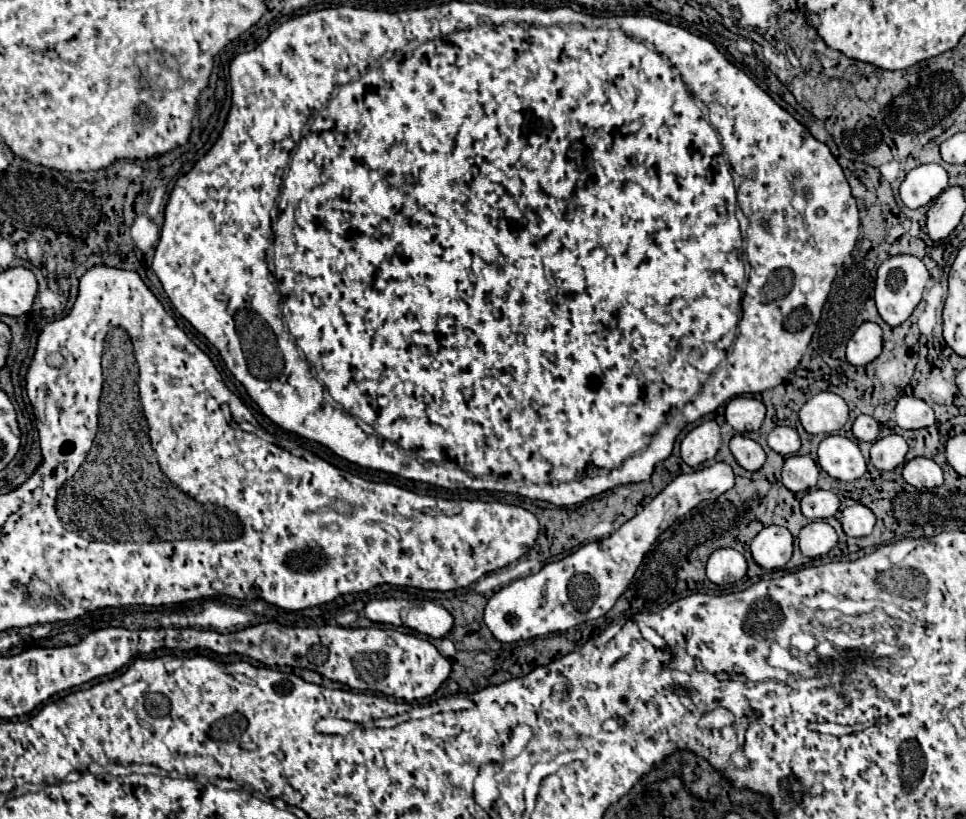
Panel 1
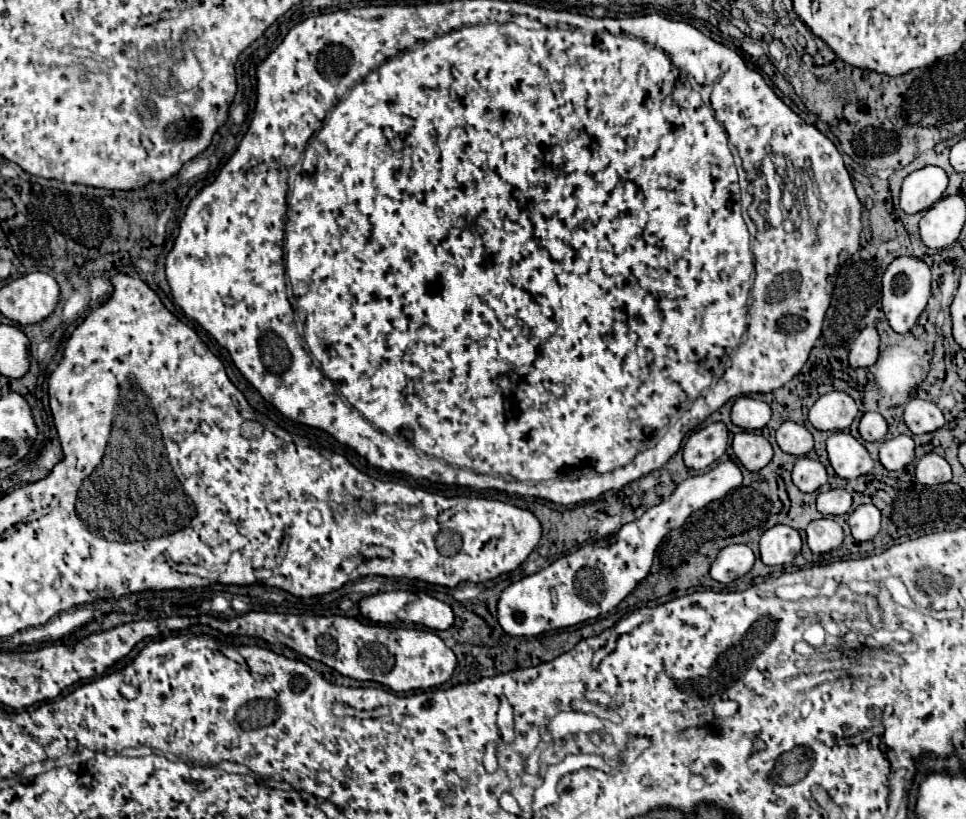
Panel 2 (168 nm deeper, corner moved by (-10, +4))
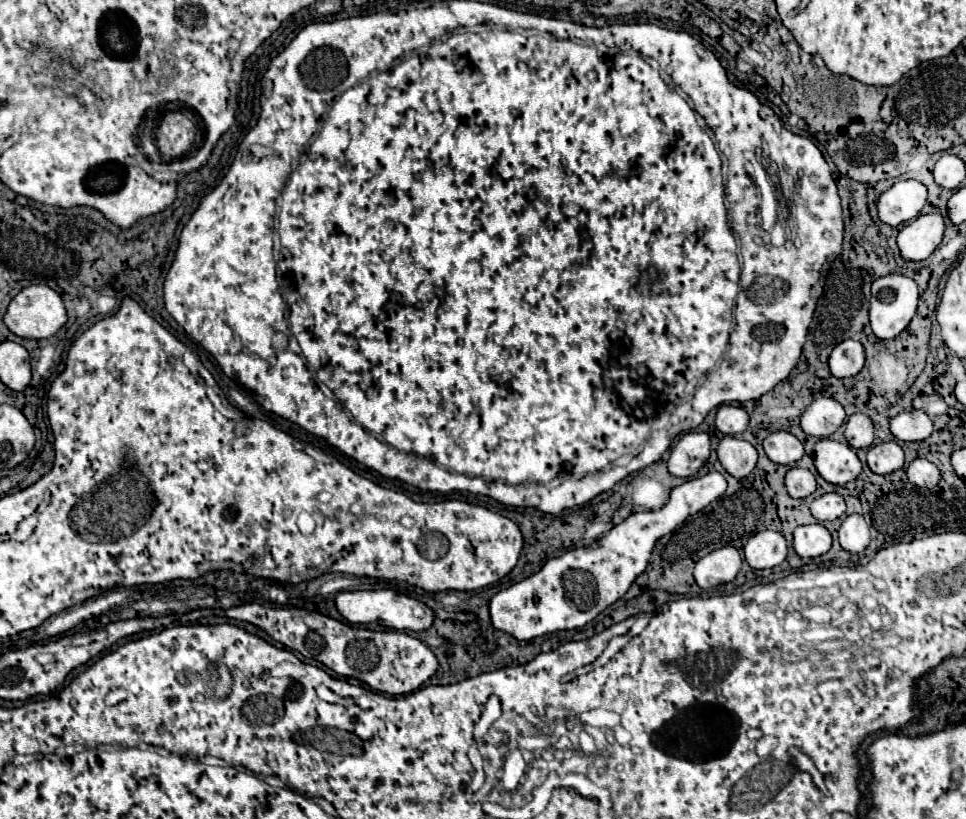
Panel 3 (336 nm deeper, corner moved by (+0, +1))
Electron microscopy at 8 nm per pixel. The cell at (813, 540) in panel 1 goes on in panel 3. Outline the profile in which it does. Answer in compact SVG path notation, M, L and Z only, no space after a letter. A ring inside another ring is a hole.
M823 524L799 526L793 536L793 548L801 558L817 558L831 548L831 534Z

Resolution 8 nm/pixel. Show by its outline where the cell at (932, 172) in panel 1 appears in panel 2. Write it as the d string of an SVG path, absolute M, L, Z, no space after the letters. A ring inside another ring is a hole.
M927 165L923 169L917 169L903 181L899 205L905 213L925 211L943 197L947 185L949 177L941 167Z

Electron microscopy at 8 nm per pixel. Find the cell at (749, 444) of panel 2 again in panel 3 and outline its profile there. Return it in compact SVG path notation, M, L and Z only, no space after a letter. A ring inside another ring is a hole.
M725 436L719 442L717 458L731 476L743 478L749 476L757 464L757 450L745 440L739 440L735 436Z

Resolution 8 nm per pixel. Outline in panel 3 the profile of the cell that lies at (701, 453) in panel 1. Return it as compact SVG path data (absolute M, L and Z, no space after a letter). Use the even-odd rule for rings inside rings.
M689 432L673 446L667 460L667 468L673 476L689 478L695 476L709 458L709 434Z

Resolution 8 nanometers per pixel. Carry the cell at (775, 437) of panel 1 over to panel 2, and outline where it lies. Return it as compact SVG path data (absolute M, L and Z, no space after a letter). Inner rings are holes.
M787 421L777 429L777 445L785 453L791 453L795 457L803 457L813 449L813 437L803 425Z

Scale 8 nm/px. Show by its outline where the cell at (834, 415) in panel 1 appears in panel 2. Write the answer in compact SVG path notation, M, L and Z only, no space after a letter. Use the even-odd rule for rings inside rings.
M843 391L821 395L809 409L809 421L819 431L843 431L857 417L857 403Z

